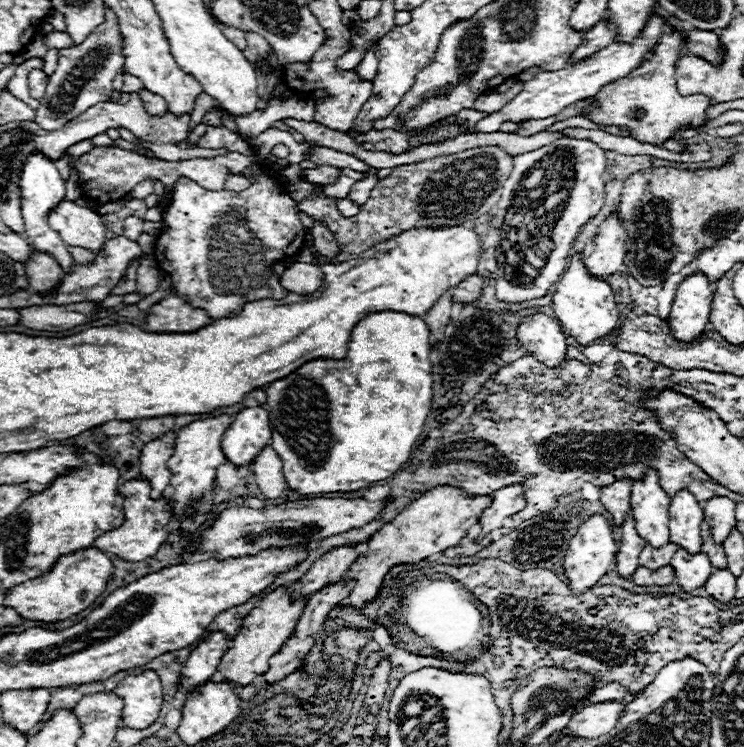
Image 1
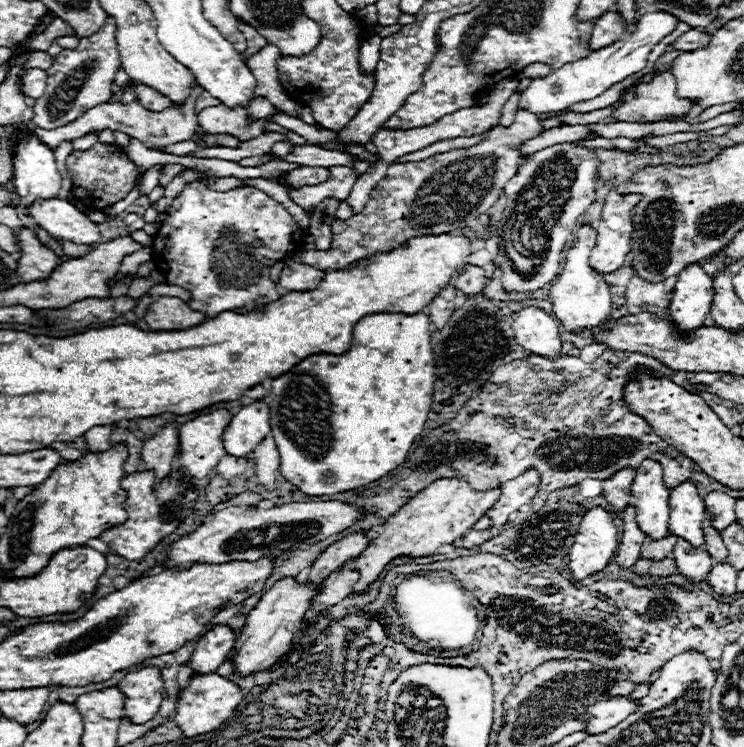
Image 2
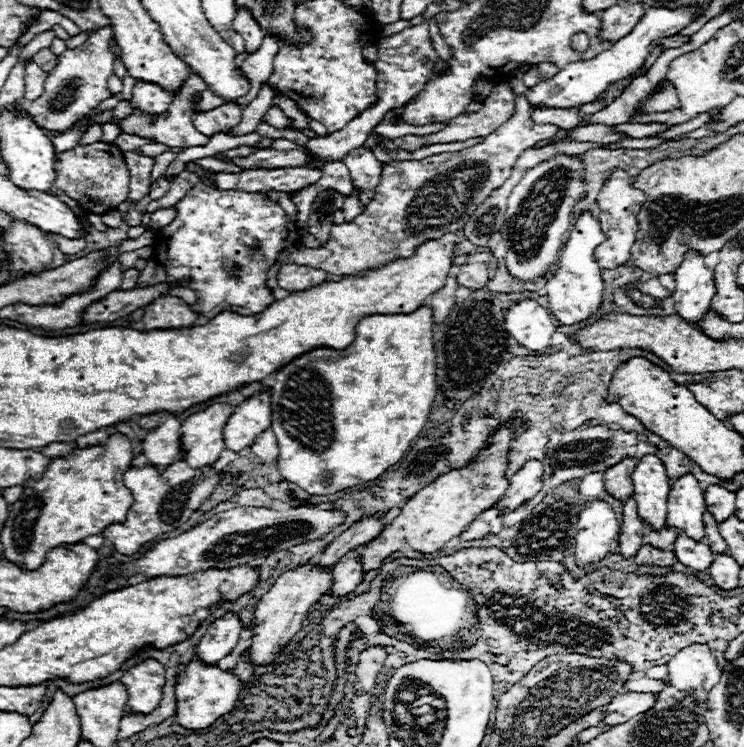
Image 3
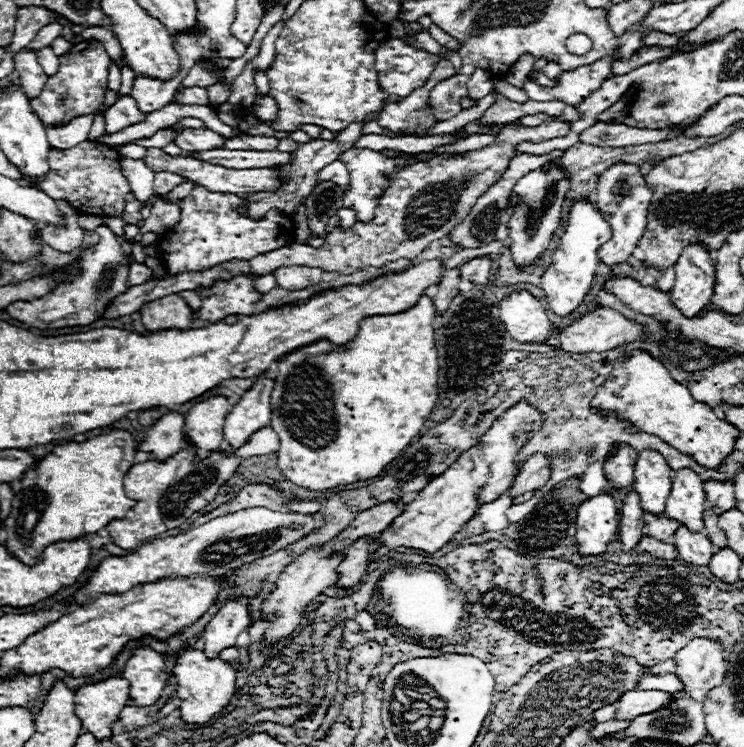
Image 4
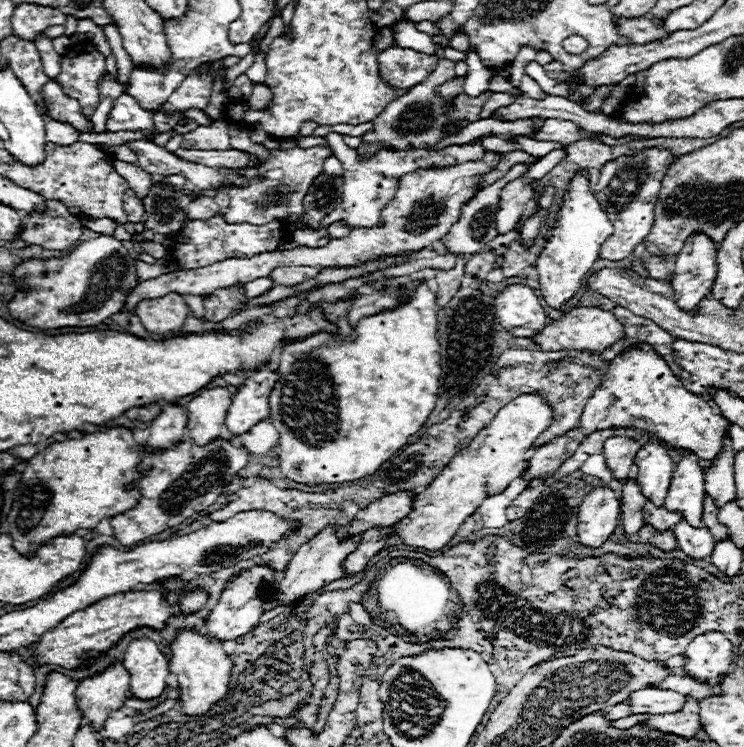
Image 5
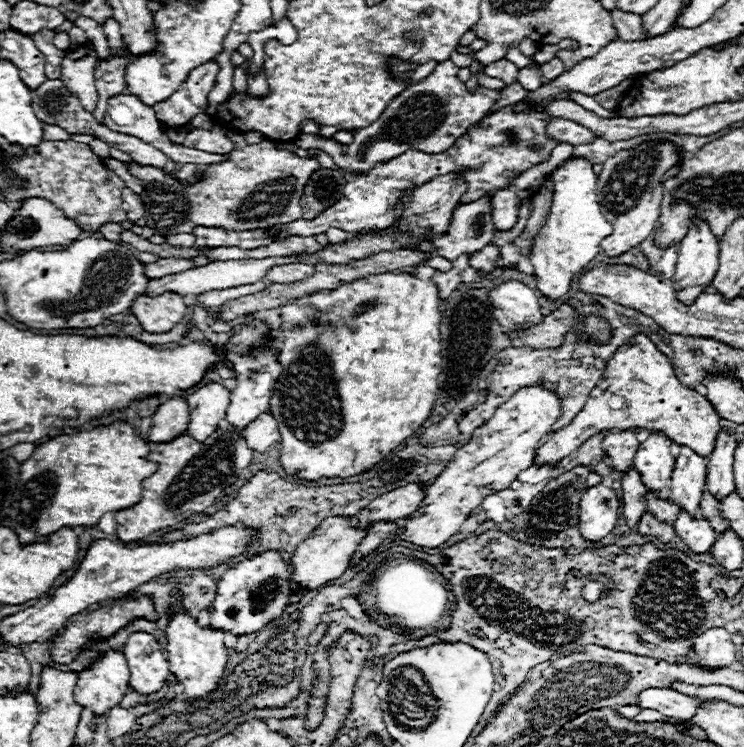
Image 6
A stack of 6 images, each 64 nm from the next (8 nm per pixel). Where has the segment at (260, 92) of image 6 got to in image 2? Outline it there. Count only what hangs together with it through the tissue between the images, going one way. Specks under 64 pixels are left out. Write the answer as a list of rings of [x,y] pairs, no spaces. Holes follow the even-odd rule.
[[[278,114],[278,116],[274,116],[272,122],[276,122],[276,124],[284,126],[284,128],[304,136],[308,144],[326,144],[326,142],[336,142],[338,140],[336,132],[330,132],[330,130],[326,130],[322,126],[310,126],[310,124],[298,120],[294,116],[288,116],[288,114]]]

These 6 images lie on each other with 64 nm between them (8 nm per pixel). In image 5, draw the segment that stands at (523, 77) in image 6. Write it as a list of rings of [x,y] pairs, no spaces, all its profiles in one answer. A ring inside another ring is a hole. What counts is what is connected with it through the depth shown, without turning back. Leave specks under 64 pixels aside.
[[[524,76],[524,78],[522,78],[522,92],[528,94],[530,98],[534,98],[534,100],[542,100],[542,98],[548,96],[530,76]]]

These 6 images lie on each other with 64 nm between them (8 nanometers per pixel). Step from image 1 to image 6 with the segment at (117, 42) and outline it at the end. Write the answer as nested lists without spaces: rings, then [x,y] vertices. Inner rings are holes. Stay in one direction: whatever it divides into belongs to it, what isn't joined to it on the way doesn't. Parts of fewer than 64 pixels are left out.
[[[82,44],[66,56],[61,64],[60,80],[78,96],[78,100],[88,112],[93,112],[98,102],[96,86],[94,86],[94,68],[98,62],[98,54],[90,44]]]

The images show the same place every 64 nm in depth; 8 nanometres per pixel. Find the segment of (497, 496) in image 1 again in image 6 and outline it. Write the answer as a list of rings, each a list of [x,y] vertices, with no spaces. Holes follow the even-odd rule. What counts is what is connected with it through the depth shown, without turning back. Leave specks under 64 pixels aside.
[[[636,334],[628,340],[628,344],[616,350],[600,384],[590,392],[590,398],[574,422],[554,432],[552,438],[538,448],[534,464],[556,466],[560,460],[578,450],[590,436],[612,428],[646,428],[650,432],[662,432],[672,442],[688,446],[700,456],[710,456],[716,448],[716,438],[722,428],[720,420],[722,418],[706,400],[706,396],[678,382],[670,360],[656,348],[656,344],[652,344],[644,334]]]

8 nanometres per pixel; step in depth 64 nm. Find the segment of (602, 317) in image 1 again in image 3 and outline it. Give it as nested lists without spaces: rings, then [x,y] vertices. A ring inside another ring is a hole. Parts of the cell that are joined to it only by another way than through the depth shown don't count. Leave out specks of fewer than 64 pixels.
[[[584,212],[576,218],[574,228],[564,244],[564,248],[560,250],[560,258],[558,258],[558,268],[554,270],[554,274],[548,278],[546,282],[546,290],[548,290],[548,300],[550,300],[550,310],[552,314],[564,324],[564,326],[572,326],[578,322],[586,322],[592,316],[596,316],[602,308],[602,300],[604,300],[604,282],[602,282],[602,272],[598,268],[598,264],[594,262],[594,248],[600,246],[606,240],[606,236],[600,230],[600,224],[592,218],[590,212]]]

